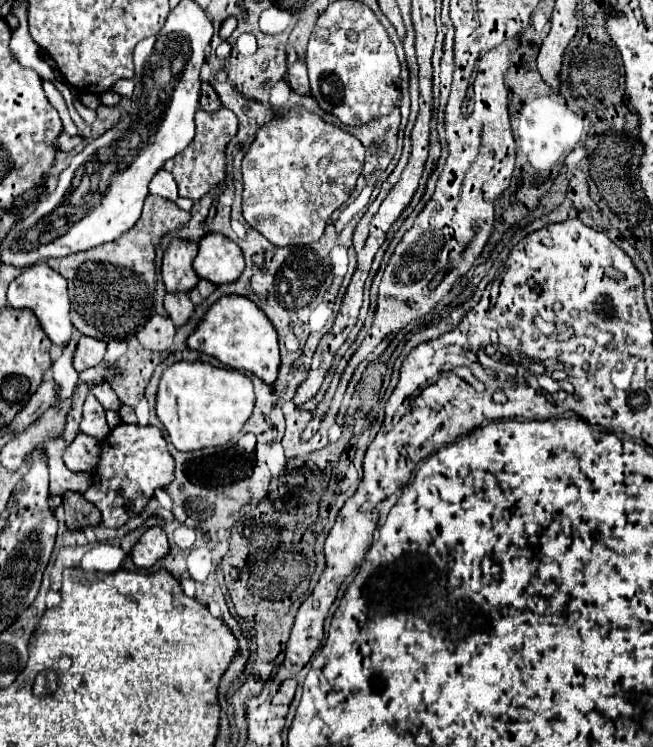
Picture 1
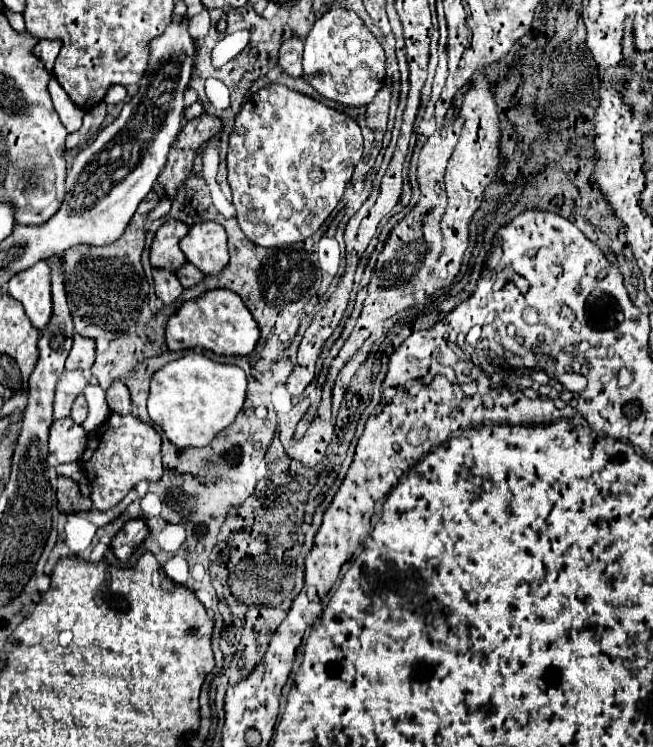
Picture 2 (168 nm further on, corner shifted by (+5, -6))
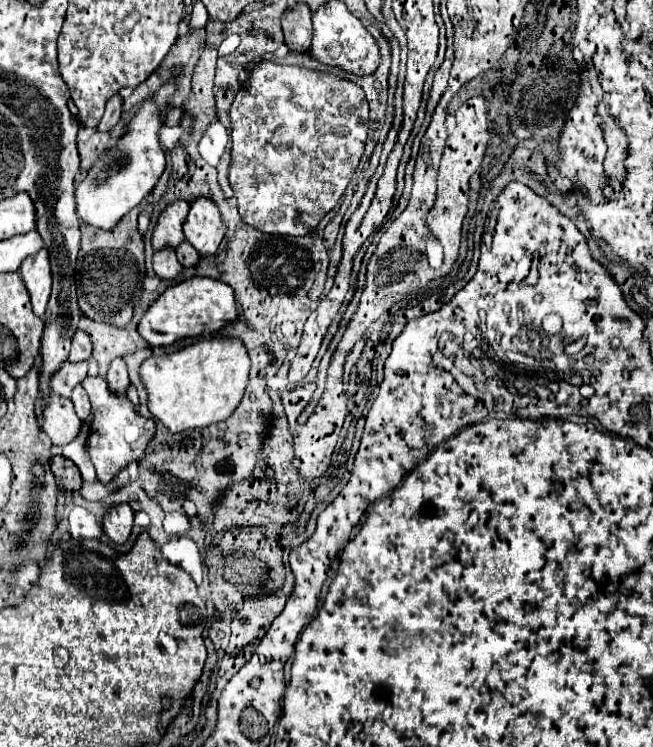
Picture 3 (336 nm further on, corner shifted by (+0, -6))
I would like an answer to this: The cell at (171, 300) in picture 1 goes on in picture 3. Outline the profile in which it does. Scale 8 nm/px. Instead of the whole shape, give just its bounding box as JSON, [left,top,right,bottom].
[153,248,181,280]

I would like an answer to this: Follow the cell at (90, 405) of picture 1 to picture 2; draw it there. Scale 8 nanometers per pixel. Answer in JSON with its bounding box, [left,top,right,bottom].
[70,394,88,424]

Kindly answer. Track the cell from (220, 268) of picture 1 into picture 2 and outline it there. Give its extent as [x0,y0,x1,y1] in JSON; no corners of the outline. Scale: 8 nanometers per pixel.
[180,220,228,274]

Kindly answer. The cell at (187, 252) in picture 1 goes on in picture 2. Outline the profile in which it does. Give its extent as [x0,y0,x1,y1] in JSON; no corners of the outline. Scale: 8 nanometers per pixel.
[150,220,188,272]

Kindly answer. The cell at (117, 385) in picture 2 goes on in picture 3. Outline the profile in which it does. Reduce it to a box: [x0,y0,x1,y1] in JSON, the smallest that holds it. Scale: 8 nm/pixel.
[107,358,129,394]

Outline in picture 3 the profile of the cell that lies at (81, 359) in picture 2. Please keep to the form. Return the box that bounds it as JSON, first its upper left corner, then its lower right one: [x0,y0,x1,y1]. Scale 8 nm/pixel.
[69,330,93,362]

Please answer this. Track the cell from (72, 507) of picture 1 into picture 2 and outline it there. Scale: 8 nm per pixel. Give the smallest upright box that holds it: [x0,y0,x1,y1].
[58,476,92,512]

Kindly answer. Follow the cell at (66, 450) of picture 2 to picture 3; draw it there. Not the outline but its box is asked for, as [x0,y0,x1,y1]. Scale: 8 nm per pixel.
[43,394,83,446]

